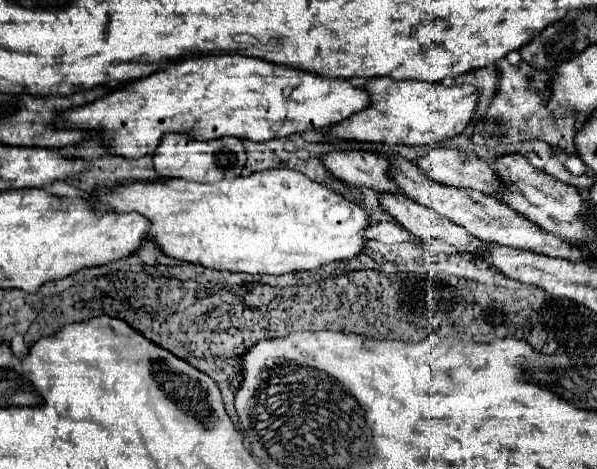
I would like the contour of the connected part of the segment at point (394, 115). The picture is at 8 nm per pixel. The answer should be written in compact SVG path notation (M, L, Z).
M373 78L365 84L365 88L371 94L371 106L353 114L349 120L335 124L331 138L357 140L357 142L383 142L383 144L411 144L411 146L437 144L437 142L459 136L471 124L475 108L479 104L479 96L481 96L481 90L471 84L445 88L443 84L429 84L429 82L419 82L419 80L397 82L391 78Z

